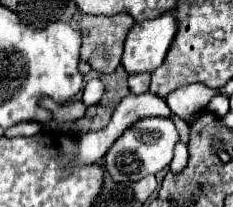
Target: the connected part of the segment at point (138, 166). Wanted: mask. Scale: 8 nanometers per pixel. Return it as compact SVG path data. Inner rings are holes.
M149 117L137 121L137 125L127 129L127 133L123 133L123 137L115 141L115 145L109 149L109 153L105 155L105 169L115 181L123 181L123 183L141 181L145 175L155 175L165 167L169 167L177 141L179 141L179 133L171 119Z

